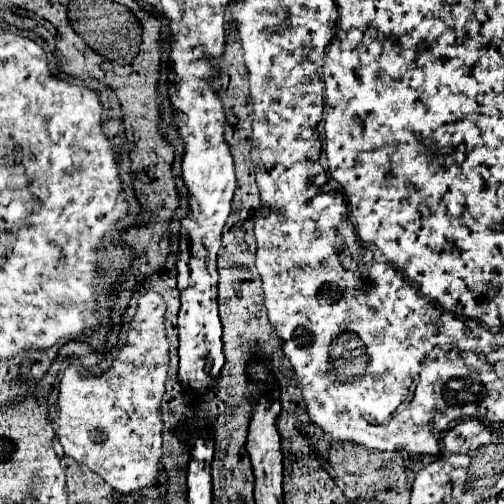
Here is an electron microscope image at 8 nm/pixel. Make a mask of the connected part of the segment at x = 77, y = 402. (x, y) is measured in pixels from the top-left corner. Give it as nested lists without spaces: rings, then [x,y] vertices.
[[[143,294],[127,342],[113,366],[101,376],[79,374],[77,366],[69,366],[59,382],[59,416],[53,426],[65,456],[91,468],[121,494],[137,494],[141,488],[155,486],[161,472],[161,400],[169,368],[165,312],[161,294]]]

